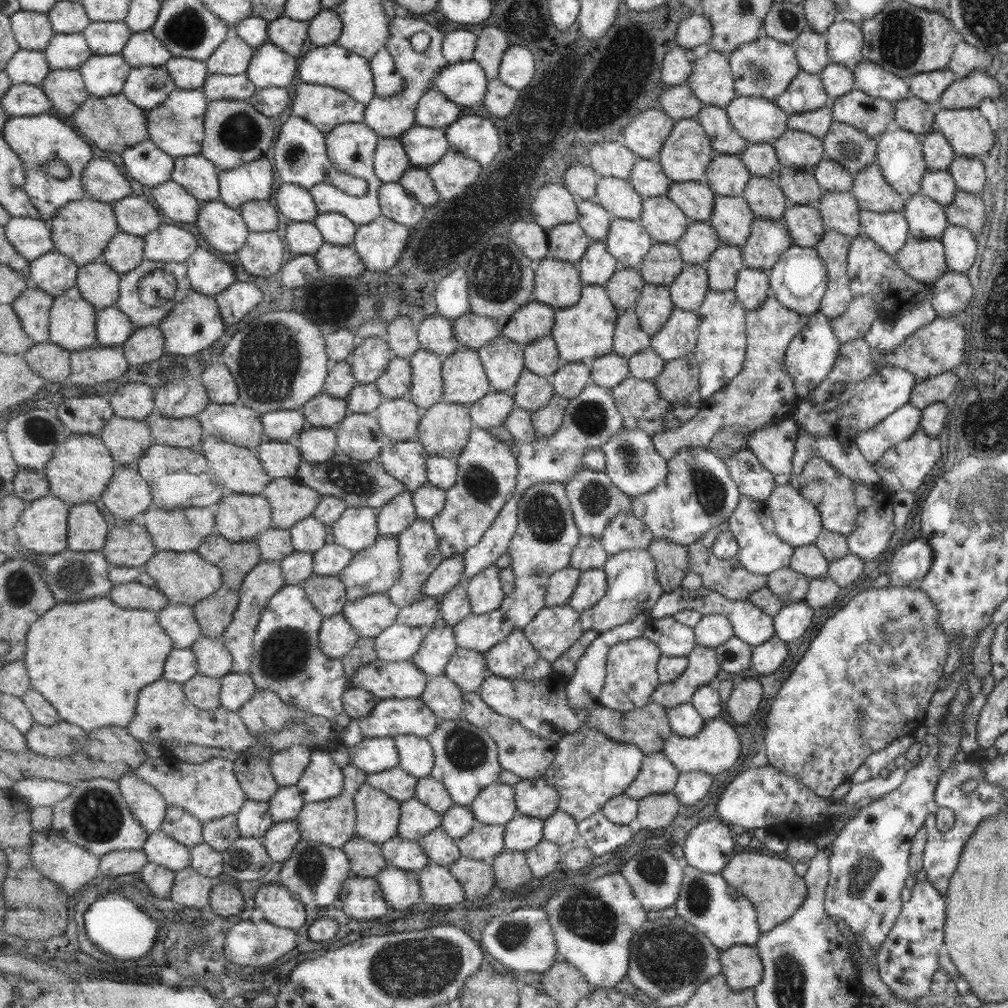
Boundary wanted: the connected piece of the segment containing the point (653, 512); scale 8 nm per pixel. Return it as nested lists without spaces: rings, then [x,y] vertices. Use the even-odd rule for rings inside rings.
[[[688,446],[670,458],[668,466],[670,473],[666,480],[655,488],[655,491],[633,498],[633,502],[631,502],[632,513],[637,518],[643,519],[643,522],[650,527],[656,540],[665,539],[672,543],[688,546],[699,541],[700,537],[710,528],[715,528],[722,522],[726,522],[733,510],[737,508],[741,496],[737,491],[736,484],[730,479],[722,458],[709,451],[707,447]]]

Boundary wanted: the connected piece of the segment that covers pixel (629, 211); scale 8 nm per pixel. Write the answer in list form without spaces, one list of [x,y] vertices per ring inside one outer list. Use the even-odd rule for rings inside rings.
[[[600,176],[597,196],[614,218],[641,220],[644,197],[629,180]]]

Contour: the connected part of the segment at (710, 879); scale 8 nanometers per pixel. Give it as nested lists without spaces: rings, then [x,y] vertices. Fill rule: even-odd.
[[[685,865],[682,893],[676,903],[676,912],[681,919],[697,926],[720,952],[731,945],[755,946],[761,936],[753,906],[742,894],[725,883],[721,874],[703,873],[691,865]]]

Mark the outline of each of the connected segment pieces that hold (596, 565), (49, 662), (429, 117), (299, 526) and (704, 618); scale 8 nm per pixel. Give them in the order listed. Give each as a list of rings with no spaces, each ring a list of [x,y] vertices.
[[[581,536],[579,544],[572,554],[570,566],[582,570],[604,569],[610,557],[603,546],[602,539],[591,536]]]
[[[109,596],[99,597],[83,602],[59,602],[53,609],[46,612],[39,621],[34,622],[30,628],[27,641],[27,653],[23,660],[26,662],[27,670],[30,673],[32,688],[37,689],[45,698],[58,710],[60,717],[65,722],[75,723],[83,727],[83,730],[92,730],[107,726],[129,726],[135,718],[138,710],[138,696],[141,688],[153,684],[164,675],[164,666],[171,652],[175,649],[174,639],[167,634],[158,619],[158,613],[151,610],[133,609],[127,610],[117,602],[113,602]]]
[[[430,88],[421,98],[416,115],[416,124],[445,129],[459,120],[461,108],[438,88]]]
[[[314,515],[294,524],[290,530],[294,550],[307,553],[316,553],[321,550],[330,541],[325,525],[327,524],[321,522]]]
[[[701,615],[699,624],[694,628],[698,645],[714,649],[734,637],[733,624],[725,615]]]

